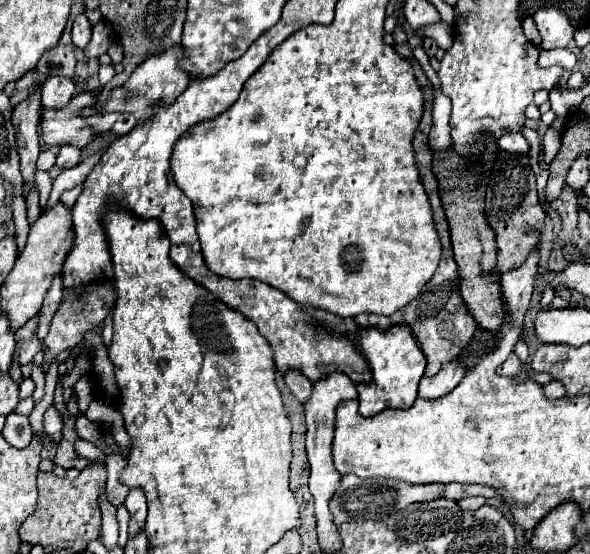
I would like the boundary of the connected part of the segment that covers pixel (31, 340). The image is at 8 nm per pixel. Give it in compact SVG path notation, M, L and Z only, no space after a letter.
M39 315L31 317L17 333L17 353L19 353L19 365L27 365L33 361L33 357L41 351L41 341L37 339L37 325L39 325Z

